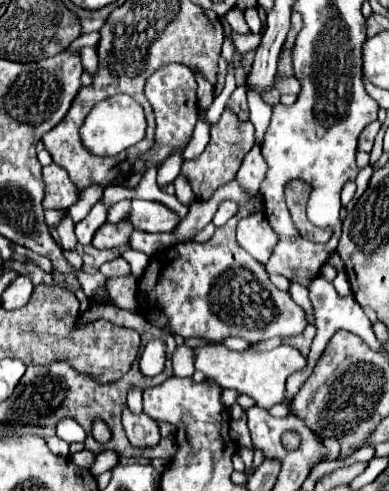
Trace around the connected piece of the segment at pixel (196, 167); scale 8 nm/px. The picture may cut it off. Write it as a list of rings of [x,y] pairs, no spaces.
[[[225,108],[225,112],[221,114],[221,120],[211,128],[211,140],[205,148],[205,152],[197,158],[197,160],[187,160],[183,164],[183,170],[181,174],[187,176],[191,188],[193,188],[193,194],[197,196],[197,200],[209,200],[213,196],[213,192],[225,184],[225,182],[231,182],[241,166],[241,160],[243,156],[255,146],[255,138],[253,138],[253,124],[247,120],[247,122],[241,122],[237,118],[237,114],[233,114],[229,108]]]

